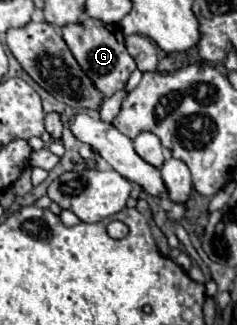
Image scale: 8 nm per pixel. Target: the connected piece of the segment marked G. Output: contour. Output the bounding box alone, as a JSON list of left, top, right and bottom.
[62,16,136,96]

